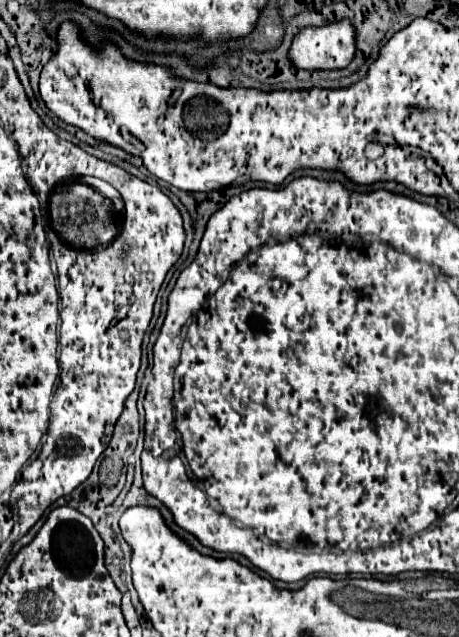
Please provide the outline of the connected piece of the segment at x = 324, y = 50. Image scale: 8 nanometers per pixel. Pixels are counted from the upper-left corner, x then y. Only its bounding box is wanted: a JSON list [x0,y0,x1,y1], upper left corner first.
[290,19,356,71]

